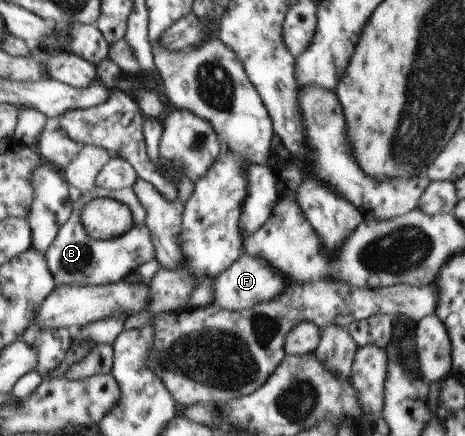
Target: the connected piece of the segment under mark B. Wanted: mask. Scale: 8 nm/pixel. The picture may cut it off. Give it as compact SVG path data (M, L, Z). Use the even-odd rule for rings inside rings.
M96 186L90 192L85 192L75 202L72 202L73 210L69 220L59 228L55 240L51 242L49 250L44 253L47 268L51 270L56 280L56 286L75 284L77 286L98 286L117 283L125 279L129 272L137 272L138 268L156 258L151 234L145 224L146 211L137 199L132 188L122 190L106 190ZM95 198L111 198L123 202L133 216L133 226L129 232L111 240L93 240L87 236L83 224L81 224L81 210L85 204Z

